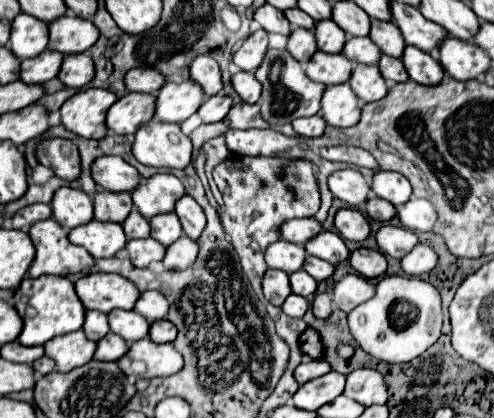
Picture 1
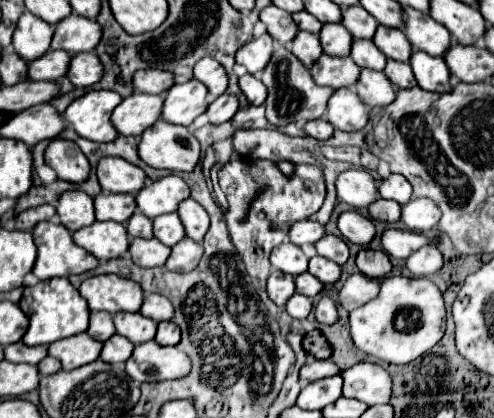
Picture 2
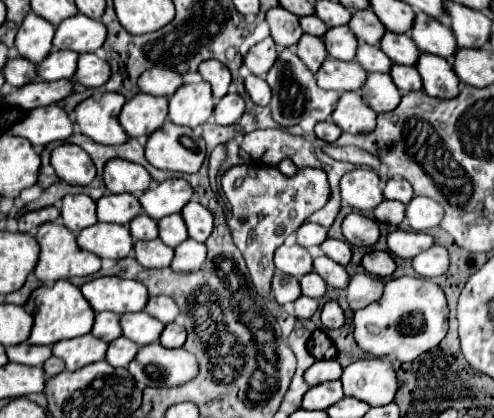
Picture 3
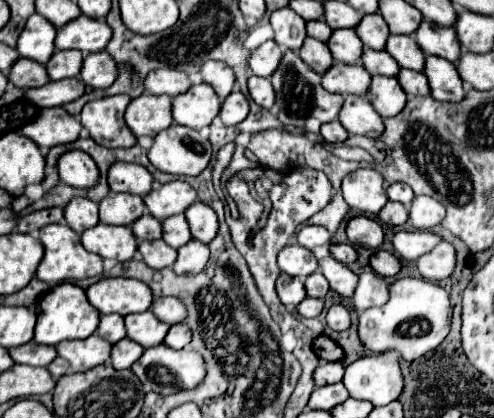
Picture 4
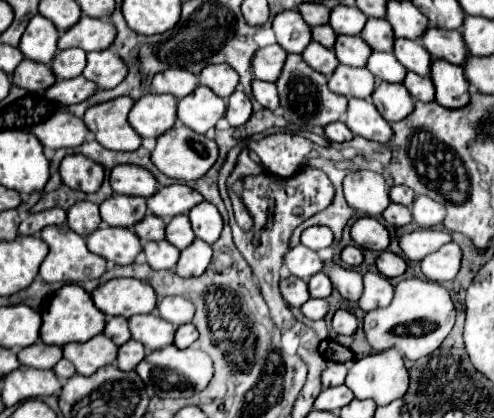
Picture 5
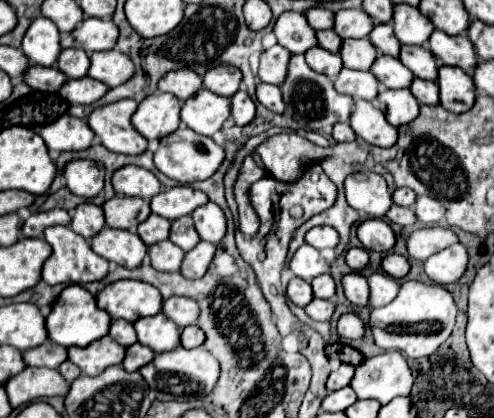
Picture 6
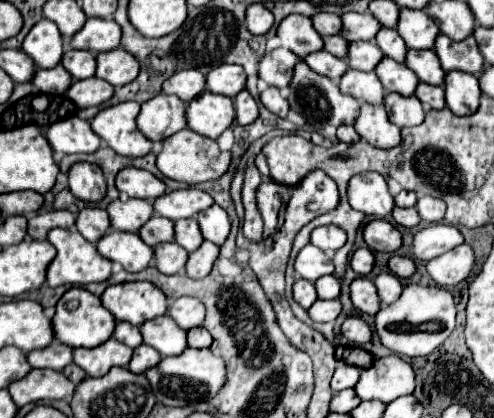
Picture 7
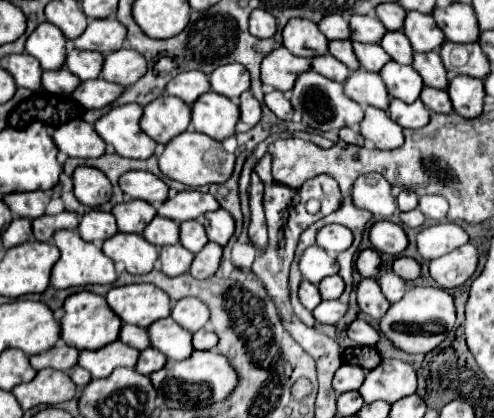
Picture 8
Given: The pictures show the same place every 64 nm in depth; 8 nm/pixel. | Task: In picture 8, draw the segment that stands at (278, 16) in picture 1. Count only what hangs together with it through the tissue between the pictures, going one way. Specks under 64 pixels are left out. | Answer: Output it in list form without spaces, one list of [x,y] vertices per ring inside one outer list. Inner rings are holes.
[[[306,18],[288,20],[288,24],[282,30],[282,40],[284,40],[284,46],[294,56],[312,58],[312,56],[326,54],[328,50],[328,40],[322,36],[316,24],[312,24]]]

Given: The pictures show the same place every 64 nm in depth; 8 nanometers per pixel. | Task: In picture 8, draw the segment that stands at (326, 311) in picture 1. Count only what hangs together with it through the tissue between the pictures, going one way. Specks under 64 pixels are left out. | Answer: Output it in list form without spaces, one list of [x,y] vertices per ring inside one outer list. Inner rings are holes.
[[[354,320],[348,326],[346,334],[350,340],[354,340],[360,346],[376,346],[378,342],[378,332],[366,320]]]

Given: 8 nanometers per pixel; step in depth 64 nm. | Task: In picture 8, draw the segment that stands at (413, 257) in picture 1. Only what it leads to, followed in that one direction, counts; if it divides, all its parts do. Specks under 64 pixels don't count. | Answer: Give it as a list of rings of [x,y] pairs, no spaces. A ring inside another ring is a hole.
[[[464,244],[430,262],[430,276],[440,288],[456,288],[464,284],[476,270],[478,252],[472,244]]]

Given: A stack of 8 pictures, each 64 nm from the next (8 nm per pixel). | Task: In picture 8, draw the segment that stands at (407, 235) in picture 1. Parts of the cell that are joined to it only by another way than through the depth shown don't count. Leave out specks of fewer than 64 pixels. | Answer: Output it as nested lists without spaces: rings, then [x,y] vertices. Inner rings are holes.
[[[444,222],[444,224],[436,224],[420,230],[416,236],[416,242],[418,242],[418,254],[430,262],[466,244],[468,234],[458,224]]]

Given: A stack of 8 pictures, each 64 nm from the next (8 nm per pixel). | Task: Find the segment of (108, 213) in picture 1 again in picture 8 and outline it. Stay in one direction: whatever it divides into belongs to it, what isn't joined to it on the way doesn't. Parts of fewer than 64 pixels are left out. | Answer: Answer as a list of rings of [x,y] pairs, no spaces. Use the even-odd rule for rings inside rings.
[[[130,200],[130,202],[116,204],[112,208],[112,216],[116,218],[120,232],[140,234],[146,228],[146,224],[156,216],[156,210],[152,204],[144,200]]]

